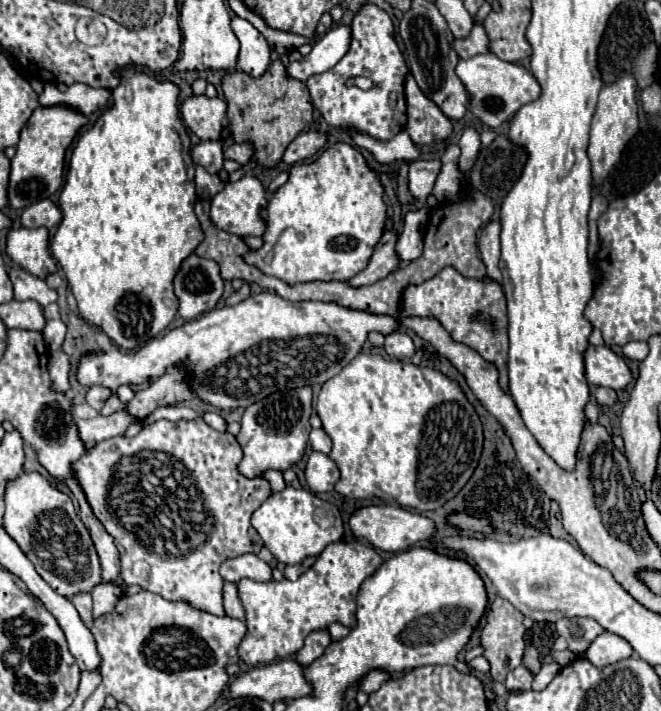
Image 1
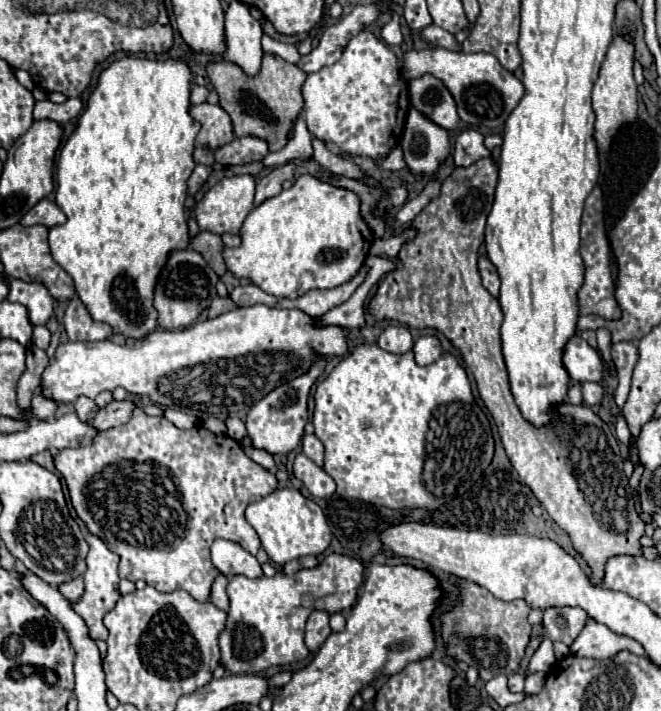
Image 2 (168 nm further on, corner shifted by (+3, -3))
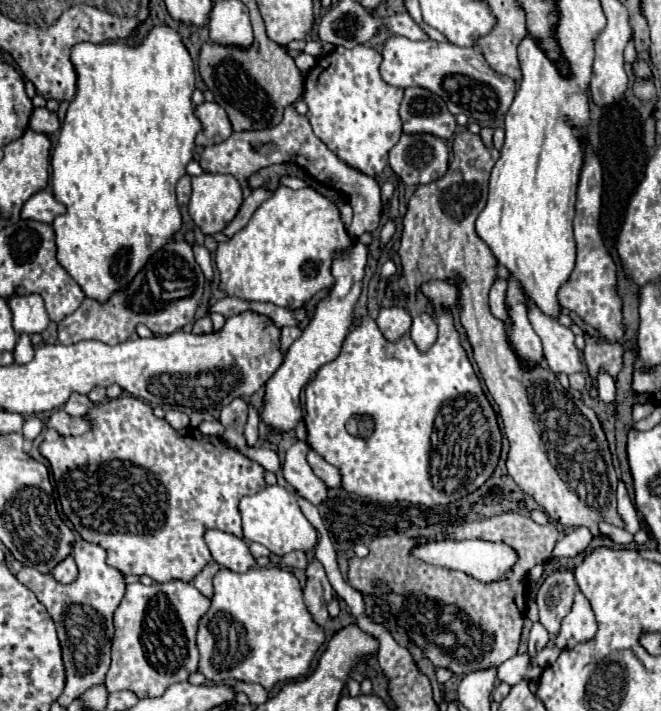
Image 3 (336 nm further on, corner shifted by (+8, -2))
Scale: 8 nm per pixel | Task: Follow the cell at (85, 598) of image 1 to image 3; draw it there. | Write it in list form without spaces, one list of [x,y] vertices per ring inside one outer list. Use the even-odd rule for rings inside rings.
[[[66,556],[62,562],[56,564],[56,568],[52,570],[52,576],[56,580],[60,580],[62,584],[70,584],[72,580],[76,580],[78,576],[78,570],[76,570],[76,562],[72,556]]]

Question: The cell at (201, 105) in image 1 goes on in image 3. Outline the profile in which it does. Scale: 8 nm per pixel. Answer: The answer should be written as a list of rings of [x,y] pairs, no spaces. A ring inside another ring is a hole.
[[[204,102],[196,106],[196,118],[202,122],[202,130],[196,136],[198,146],[212,146],[224,142],[232,134],[226,110],[216,102]]]

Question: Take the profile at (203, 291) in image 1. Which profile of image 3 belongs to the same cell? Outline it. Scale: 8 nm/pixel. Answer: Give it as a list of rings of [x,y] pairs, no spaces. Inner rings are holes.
[[[170,240],[150,256],[146,266],[126,288],[114,292],[104,304],[86,298],[72,316],[58,322],[58,342],[76,344],[80,340],[100,340],[106,344],[120,344],[136,332],[138,324],[148,326],[156,336],[172,334],[194,320],[202,292],[204,274],[194,260],[192,246],[184,240]]]

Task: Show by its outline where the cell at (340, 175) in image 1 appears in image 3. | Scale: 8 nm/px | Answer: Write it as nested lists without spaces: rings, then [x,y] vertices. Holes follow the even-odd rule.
[[[280,186],[250,222],[228,242],[216,248],[216,268],[220,272],[220,290],[254,302],[272,302],[282,308],[298,310],[314,294],[332,286],[332,252],[352,244],[340,212],[332,200],[312,188],[290,190]]]

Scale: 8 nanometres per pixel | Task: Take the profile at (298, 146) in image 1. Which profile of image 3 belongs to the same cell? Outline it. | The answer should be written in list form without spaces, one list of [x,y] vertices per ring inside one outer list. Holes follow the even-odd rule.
[[[264,188],[252,190],[252,192],[246,196],[246,200],[242,202],[242,206],[240,206],[236,218],[234,218],[234,220],[224,228],[224,234],[226,234],[228,238],[232,238],[238,230],[242,230],[242,228],[248,224],[248,220],[252,218],[254,210],[256,210],[264,200],[268,200],[270,196],[272,196],[272,194],[270,194],[268,190],[264,190]]]

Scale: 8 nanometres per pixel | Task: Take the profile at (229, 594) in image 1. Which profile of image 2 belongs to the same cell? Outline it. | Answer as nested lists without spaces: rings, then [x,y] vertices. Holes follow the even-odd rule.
[[[217,575],[211,587],[211,603],[223,611],[229,611],[229,597],[227,597],[227,577]]]

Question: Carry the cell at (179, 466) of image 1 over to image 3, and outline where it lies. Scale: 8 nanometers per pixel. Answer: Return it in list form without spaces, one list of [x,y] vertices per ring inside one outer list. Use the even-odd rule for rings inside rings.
[[[122,396],[122,398],[108,400],[104,404],[96,404],[94,408],[88,410],[86,418],[90,418],[92,430],[88,430],[82,436],[66,436],[66,438],[60,436],[60,438],[56,438],[52,442],[44,440],[40,444],[40,454],[50,462],[50,468],[52,468],[52,474],[54,474],[54,482],[56,482],[56,490],[58,490],[58,496],[60,496],[60,504],[62,504],[62,510],[64,510],[66,518],[74,524],[76,532],[86,542],[98,544],[98,546],[102,546],[108,552],[108,566],[118,568],[122,574],[138,574],[138,576],[146,574],[146,576],[150,576],[156,582],[170,582],[172,578],[190,582],[204,568],[204,564],[210,562],[210,550],[208,550],[208,546],[204,542],[204,532],[208,528],[218,528],[218,530],[242,536],[242,526],[240,526],[240,516],[238,516],[238,502],[240,502],[242,496],[256,494],[256,492],[260,492],[266,486],[266,482],[264,482],[264,468],[258,462],[246,458],[244,454],[240,454],[240,452],[236,452],[232,448],[228,448],[216,436],[200,434],[196,428],[188,428],[188,430],[178,430],[176,432],[168,422],[164,422],[162,418],[156,418],[152,414],[152,406],[150,404],[146,404],[146,402],[142,402],[140,398],[134,398],[134,396]]]

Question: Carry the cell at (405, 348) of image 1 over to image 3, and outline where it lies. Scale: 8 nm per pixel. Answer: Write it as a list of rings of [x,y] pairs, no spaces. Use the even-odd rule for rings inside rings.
[[[390,306],[390,308],[380,308],[380,314],[376,318],[376,324],[380,328],[380,332],[388,338],[388,340],[398,340],[400,336],[404,336],[410,326],[412,326],[412,316],[406,308],[400,306]]]

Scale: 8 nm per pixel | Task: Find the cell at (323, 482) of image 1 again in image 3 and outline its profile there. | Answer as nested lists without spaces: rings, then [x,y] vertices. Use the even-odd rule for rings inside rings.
[[[298,440],[288,452],[284,460],[284,478],[294,488],[294,492],[314,506],[318,506],[326,498],[326,484],[312,472],[310,464],[306,462],[310,446],[304,440]]]

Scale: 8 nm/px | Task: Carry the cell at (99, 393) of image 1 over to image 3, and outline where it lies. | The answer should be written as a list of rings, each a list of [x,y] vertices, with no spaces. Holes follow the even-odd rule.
[[[74,392],[74,394],[68,398],[68,402],[64,404],[64,410],[66,410],[70,416],[84,416],[92,406],[94,406],[94,404],[88,400],[88,396]]]

